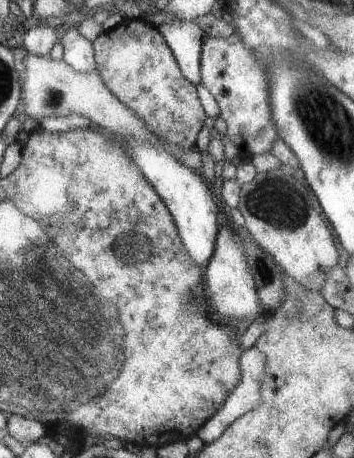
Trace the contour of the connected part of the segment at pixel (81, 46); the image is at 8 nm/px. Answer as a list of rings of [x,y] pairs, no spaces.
[[[77,25],[70,26],[59,42],[62,44],[62,61],[80,73],[90,73],[95,69],[91,42],[82,37]]]

